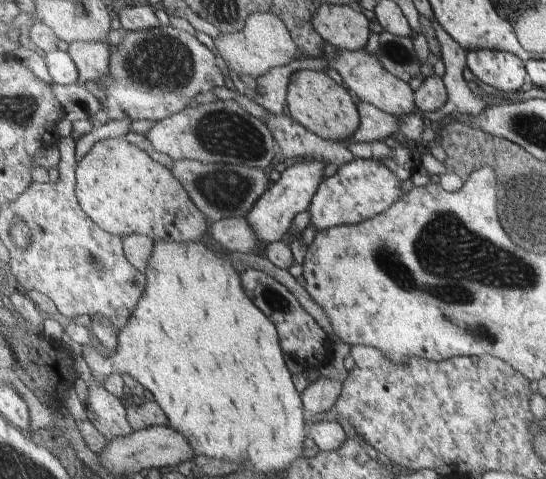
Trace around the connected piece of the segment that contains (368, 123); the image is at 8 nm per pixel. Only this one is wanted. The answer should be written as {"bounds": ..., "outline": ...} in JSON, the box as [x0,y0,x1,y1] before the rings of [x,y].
{"bounds":[348,95,401,144],"outline":[[[353,95],[361,114],[361,125],[355,135],[350,138],[348,144],[371,143],[384,140],[384,138],[399,137],[401,134],[400,118],[383,111],[373,104],[364,102]]]}

